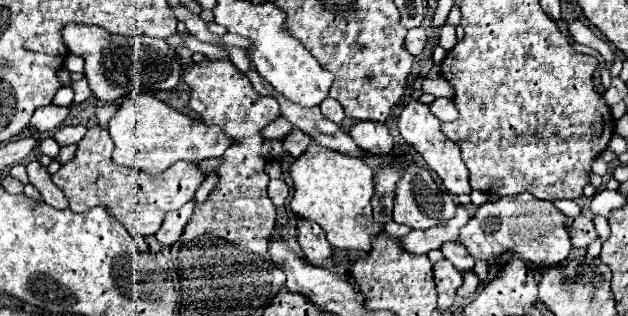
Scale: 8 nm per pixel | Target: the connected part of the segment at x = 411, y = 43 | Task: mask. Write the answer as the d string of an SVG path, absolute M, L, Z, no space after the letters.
M424 27L408 29L408 35L406 35L406 49L408 49L412 55L418 55L418 53L422 53L424 45L426 45L426 29L424 29Z

